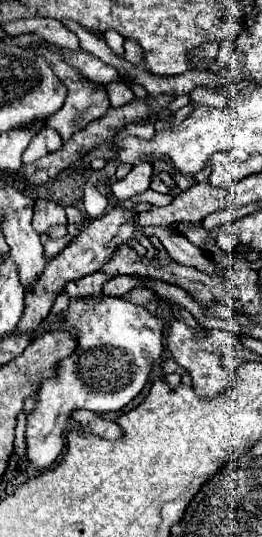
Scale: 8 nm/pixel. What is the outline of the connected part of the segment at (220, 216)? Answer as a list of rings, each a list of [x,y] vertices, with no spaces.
[[[228,209],[228,211],[216,211],[216,213],[208,215],[208,217],[202,221],[202,227],[210,231],[210,229],[214,229],[214,227],[222,225],[224,221],[232,221],[232,217],[230,217],[230,215],[234,215],[234,209]]]

